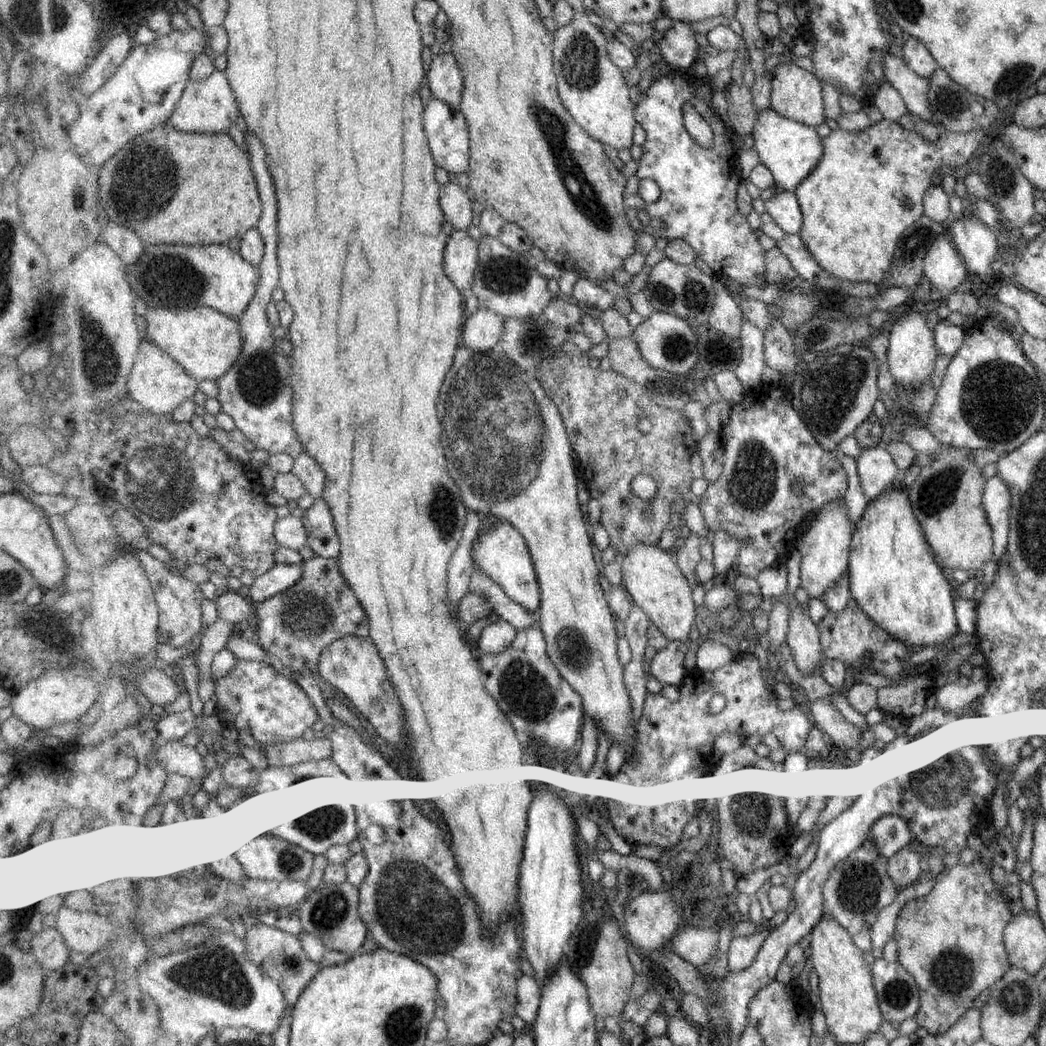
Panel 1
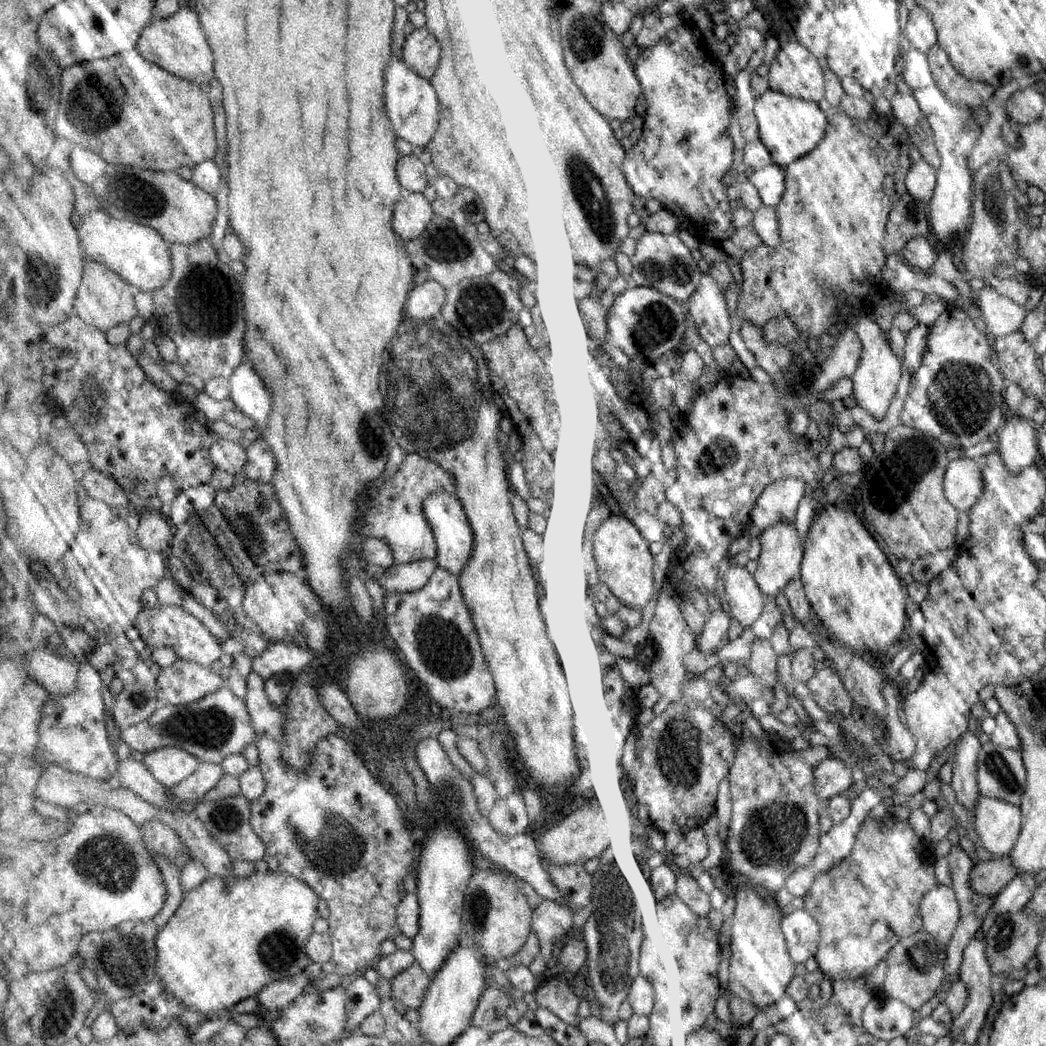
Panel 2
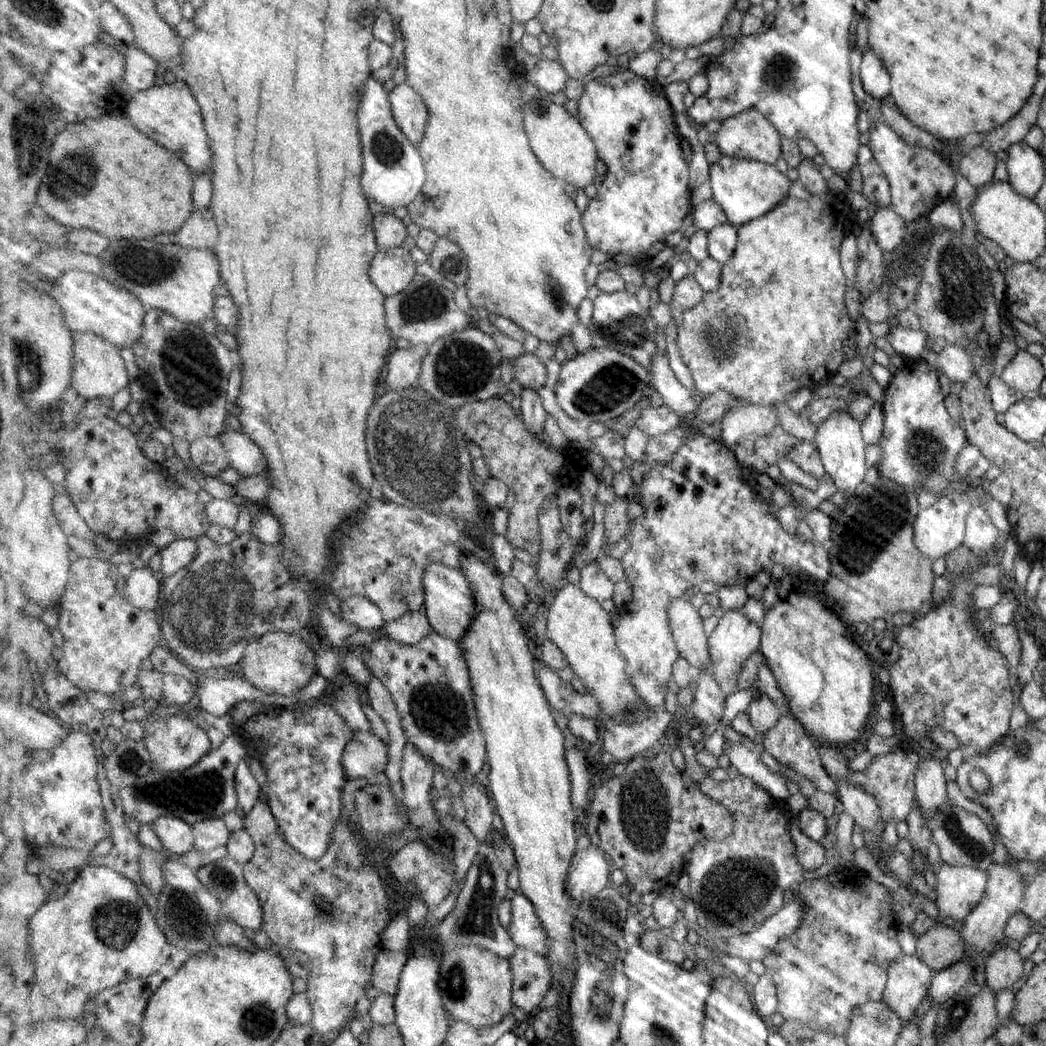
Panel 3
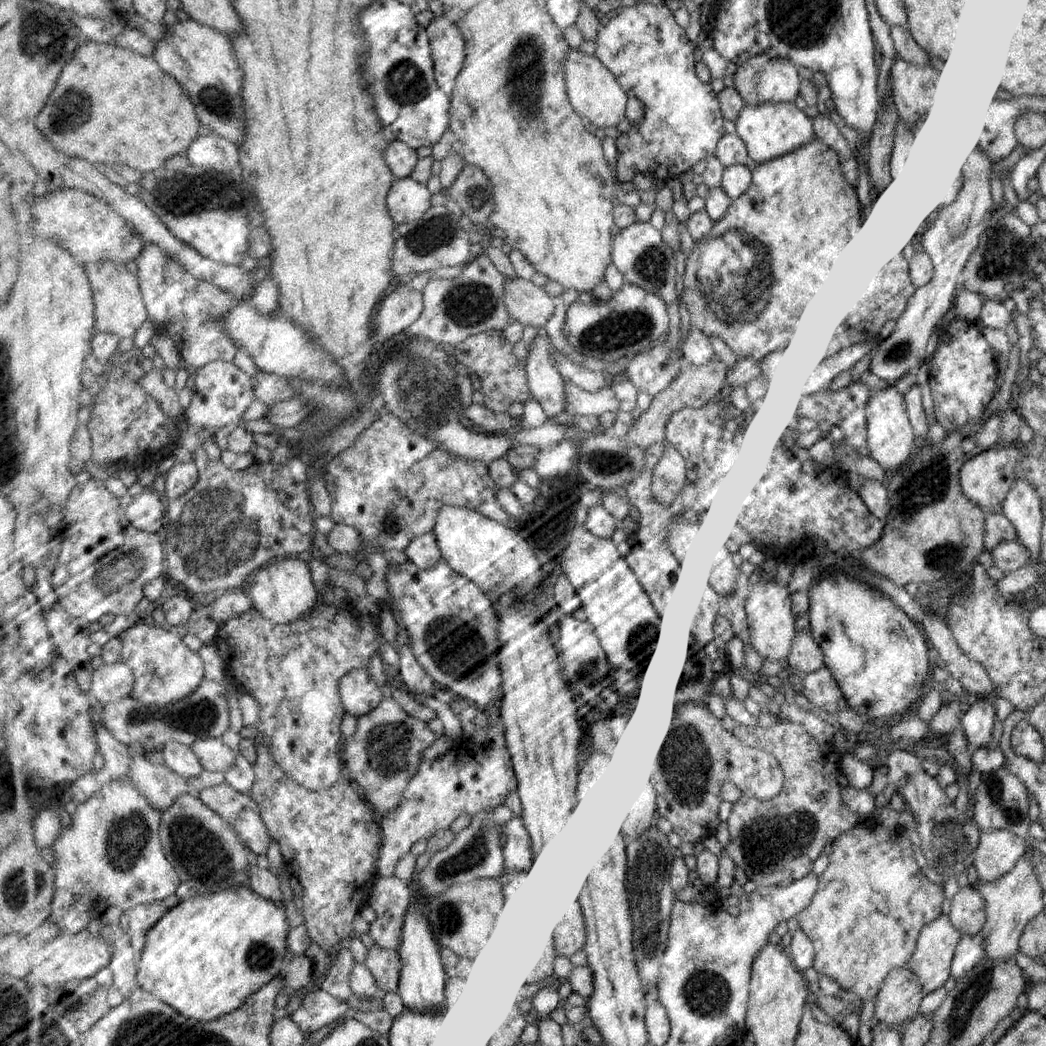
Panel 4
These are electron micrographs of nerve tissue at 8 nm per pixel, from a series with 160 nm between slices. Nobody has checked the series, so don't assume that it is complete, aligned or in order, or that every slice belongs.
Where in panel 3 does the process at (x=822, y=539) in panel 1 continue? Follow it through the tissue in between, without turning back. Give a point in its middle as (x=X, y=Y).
(x=737, y=637)

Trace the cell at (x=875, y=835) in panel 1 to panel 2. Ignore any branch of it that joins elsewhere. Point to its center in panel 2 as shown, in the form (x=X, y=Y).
(x=833, y=776)

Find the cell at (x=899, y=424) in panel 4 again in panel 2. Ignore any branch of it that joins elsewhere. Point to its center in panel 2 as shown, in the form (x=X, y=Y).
(x=875, y=383)

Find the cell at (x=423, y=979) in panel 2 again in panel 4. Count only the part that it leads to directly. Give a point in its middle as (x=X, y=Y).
(x=387, y=964)

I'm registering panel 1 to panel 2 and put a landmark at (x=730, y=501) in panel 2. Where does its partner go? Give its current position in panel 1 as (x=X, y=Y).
(x=769, y=529)

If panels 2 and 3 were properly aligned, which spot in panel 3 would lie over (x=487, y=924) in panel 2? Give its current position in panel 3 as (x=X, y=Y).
(x=473, y=984)

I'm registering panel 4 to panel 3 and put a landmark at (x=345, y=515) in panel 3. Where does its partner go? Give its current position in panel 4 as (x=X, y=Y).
(x=350, y=441)

